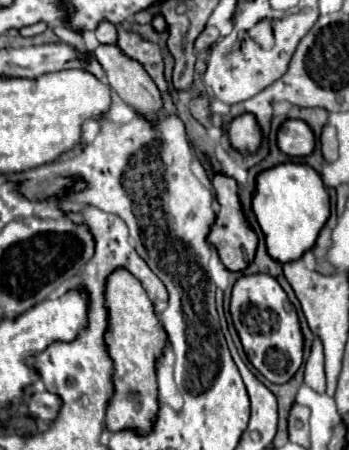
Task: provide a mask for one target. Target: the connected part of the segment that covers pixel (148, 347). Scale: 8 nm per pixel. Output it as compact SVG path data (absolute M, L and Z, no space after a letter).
M115 268L105 280L105 308L109 326L105 330L105 346L113 360L115 394L107 406L105 428L109 432L133 428L141 434L149 432L157 412L157 378L155 360L165 346L165 332L153 312L153 302L145 294L141 282L125 268Z

